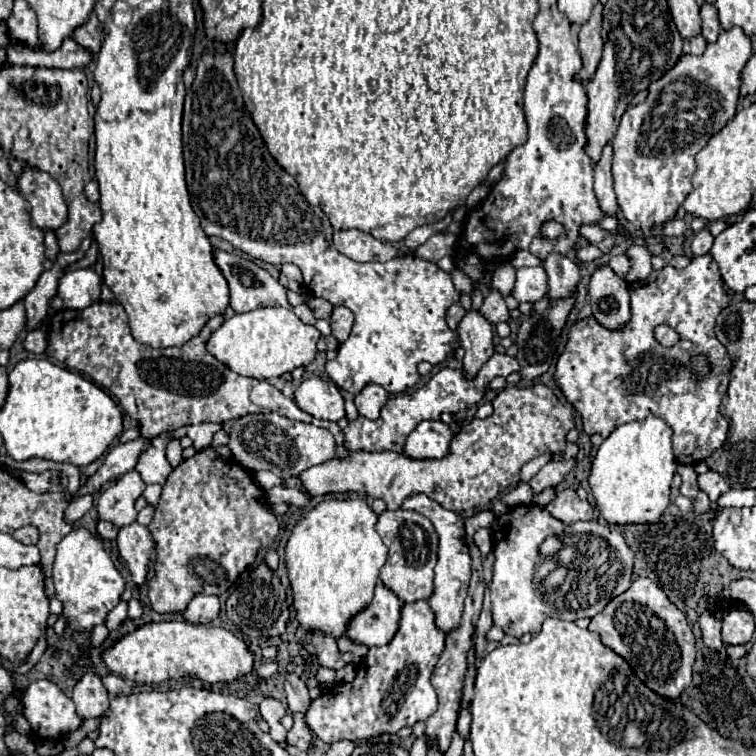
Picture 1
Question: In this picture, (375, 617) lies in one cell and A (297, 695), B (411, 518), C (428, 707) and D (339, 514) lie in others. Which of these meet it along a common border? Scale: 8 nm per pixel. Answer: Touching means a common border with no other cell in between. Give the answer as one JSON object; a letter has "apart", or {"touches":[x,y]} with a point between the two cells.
{"A":"apart","B":{"touches":[392,591]},"C":{"touches":[394,633]},"D":{"touches":[362,609]}}

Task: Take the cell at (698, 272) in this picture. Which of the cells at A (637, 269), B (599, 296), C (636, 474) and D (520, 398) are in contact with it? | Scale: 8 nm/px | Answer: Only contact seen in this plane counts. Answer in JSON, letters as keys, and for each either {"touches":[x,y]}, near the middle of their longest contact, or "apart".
{"A":{"touches":[642,279]},"B":{"touches":[623,324]},"C":{"touches":[657,417]},"D":{"touches":[572,407]}}

